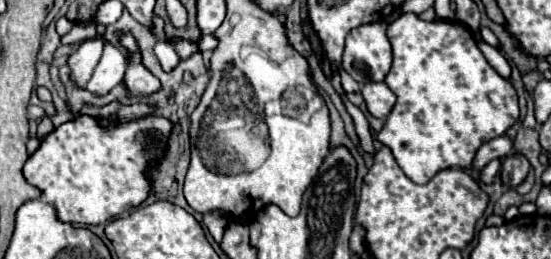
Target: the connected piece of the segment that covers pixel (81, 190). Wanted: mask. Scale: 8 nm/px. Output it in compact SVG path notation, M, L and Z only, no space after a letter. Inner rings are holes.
M81 114L63 122L41 140L41 146L29 156L23 166L25 180L37 186L43 196L47 196L47 202L55 206L57 216L63 222L75 222L85 226L103 224L131 208L141 206L151 192L151 178L147 176L147 172L151 166L159 164L165 158L167 144L173 132L173 122L155 114L147 114L129 122L119 122L119 118L111 114L107 116L107 120L109 122L103 124L95 116Z

